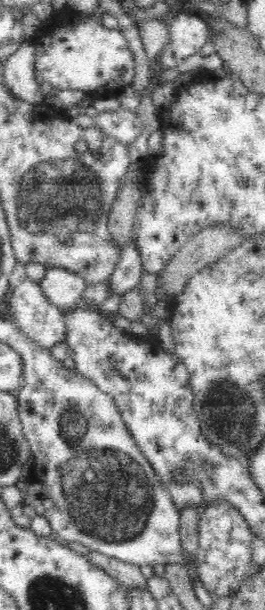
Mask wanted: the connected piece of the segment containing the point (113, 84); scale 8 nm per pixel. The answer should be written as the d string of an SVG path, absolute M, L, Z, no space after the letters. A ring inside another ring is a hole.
M90 18L78 25L68 25L68 27L58 27L54 29L54 33L50 37L38 39L33 43L36 47L36 57L34 68L36 68L36 82L38 84L48 83L51 87L55 87L57 91L64 89L78 89L84 91L90 98L105 98L117 96L117 94L132 84L135 76L134 55L128 48L128 41L124 38L119 29L106 28L100 18Z

